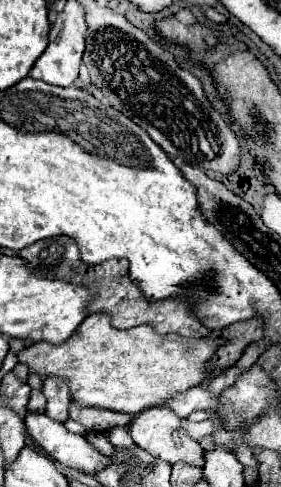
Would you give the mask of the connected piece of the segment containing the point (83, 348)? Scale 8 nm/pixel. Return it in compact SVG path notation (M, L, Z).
M90 314L82 322L82 328L78 326L78 332L74 332L74 336L70 336L62 346L52 346L46 342L32 344L18 352L18 362L26 364L30 374L38 374L40 380L46 380L48 376L62 378L68 384L74 402L80 406L98 406L124 414L138 414L150 406L164 404L176 392L186 392L192 386L200 386L208 374L208 360L214 356L222 342L224 340L220 338L182 338L178 334L162 336L156 334L150 326L116 330L110 324L108 314Z

